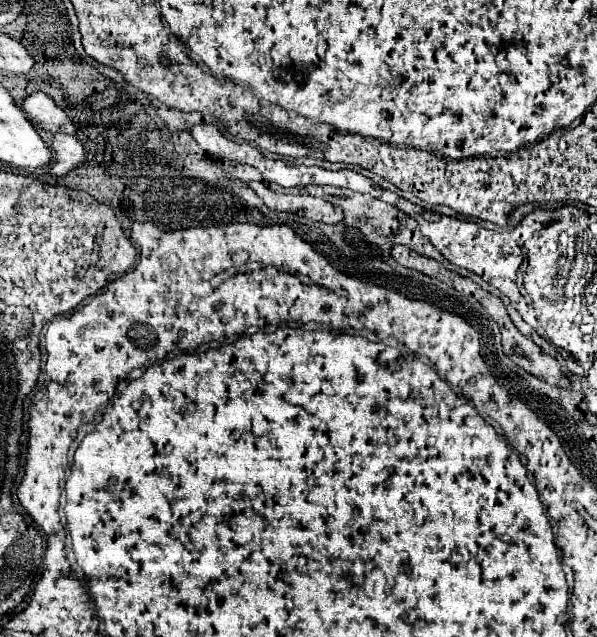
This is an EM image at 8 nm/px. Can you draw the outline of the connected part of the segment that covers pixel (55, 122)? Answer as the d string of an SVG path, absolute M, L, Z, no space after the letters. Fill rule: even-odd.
M42 91L28 95L22 103L22 111L34 125L42 127L44 131L68 133L68 135L72 135L76 131L74 123L68 119L68 115L52 101L52 97L48 97Z

